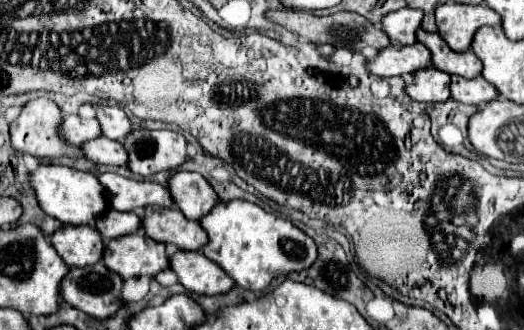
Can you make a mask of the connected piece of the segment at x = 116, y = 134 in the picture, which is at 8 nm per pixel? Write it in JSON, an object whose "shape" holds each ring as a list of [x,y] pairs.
{"shape":[[[93,105],[97,113],[97,121],[101,125],[103,137],[123,141],[123,137],[133,129],[131,121],[119,107],[109,107],[109,105]]]}

